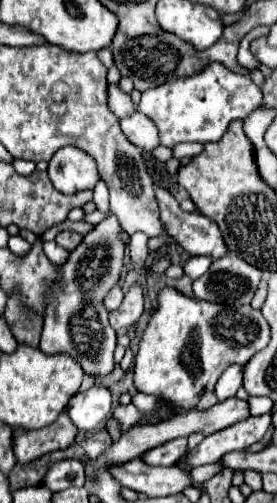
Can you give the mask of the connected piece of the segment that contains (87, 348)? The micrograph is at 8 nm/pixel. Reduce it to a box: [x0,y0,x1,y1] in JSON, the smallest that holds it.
[39,214,125,378]

